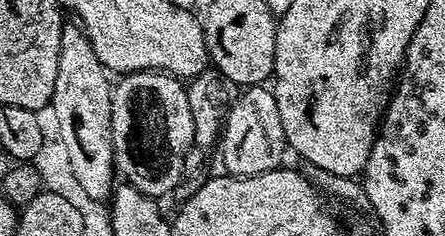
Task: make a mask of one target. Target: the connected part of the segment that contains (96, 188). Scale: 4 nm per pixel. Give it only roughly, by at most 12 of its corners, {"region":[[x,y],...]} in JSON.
{"region":[[64,26],[51,107],[76,188],[117,186],[112,76]]}

